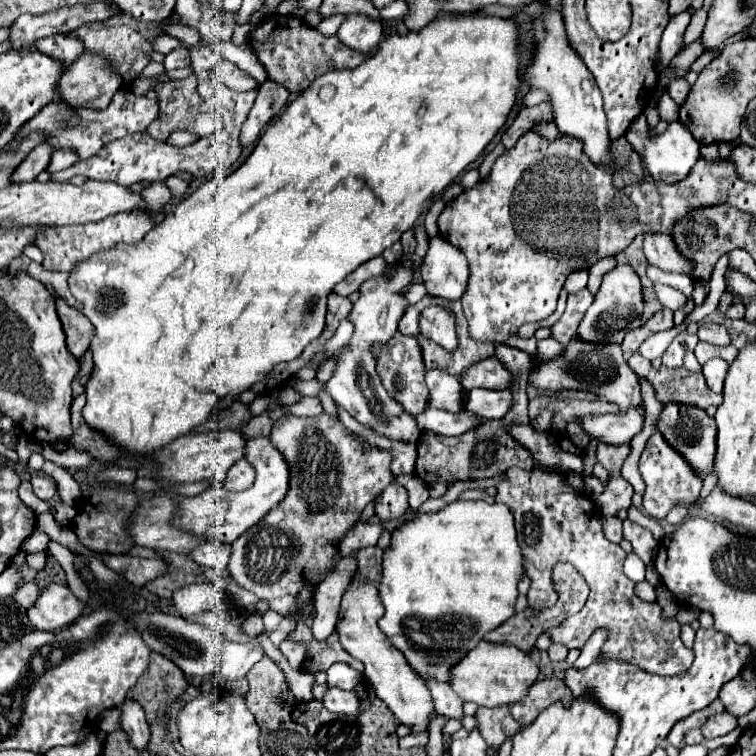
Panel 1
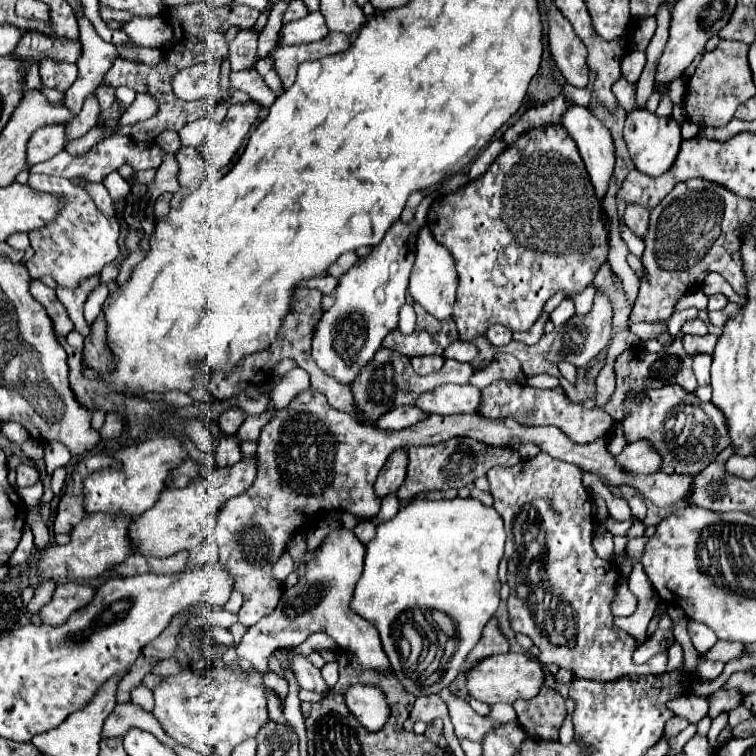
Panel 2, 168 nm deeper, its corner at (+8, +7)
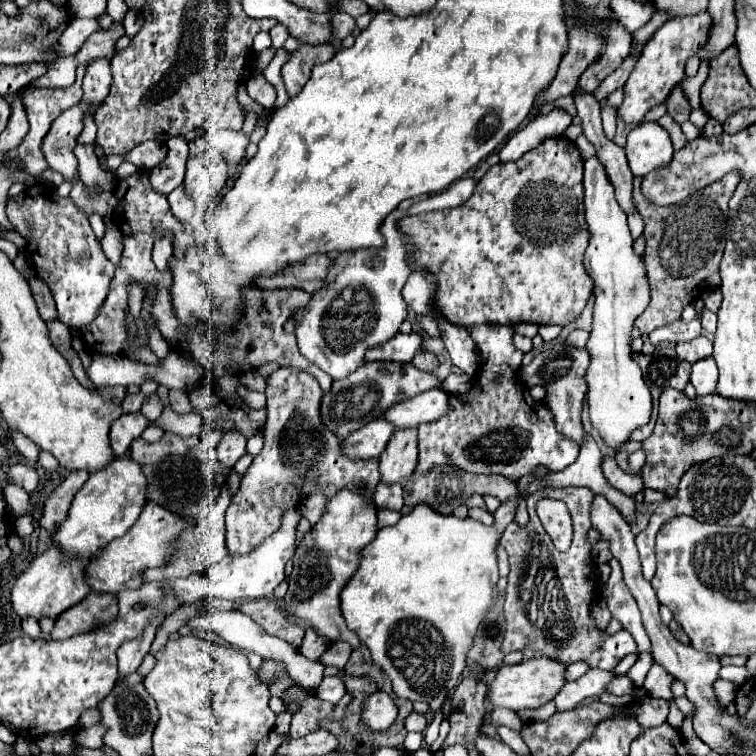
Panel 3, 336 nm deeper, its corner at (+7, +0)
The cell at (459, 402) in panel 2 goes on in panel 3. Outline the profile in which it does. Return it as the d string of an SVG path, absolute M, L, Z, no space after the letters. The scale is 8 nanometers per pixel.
M427 390L403 404L397 404L387 412L387 420L391 420L397 428L419 428L421 424L431 424L451 412L451 396L441 390Z

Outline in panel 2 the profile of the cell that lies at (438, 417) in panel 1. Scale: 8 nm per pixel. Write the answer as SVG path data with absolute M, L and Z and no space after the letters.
M402 405L396 409L390 409L390 413L384 413L374 421L374 427L378 429L390 429L390 431L400 431L406 429L418 421L426 419L426 413L416 409L414 405Z

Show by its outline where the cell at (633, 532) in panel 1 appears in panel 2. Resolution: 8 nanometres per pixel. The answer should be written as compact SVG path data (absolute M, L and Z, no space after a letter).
M636 495L632 497L629 501L629 506L631 507L633 515L637 516L640 520L643 520L646 516L647 508L643 499Z

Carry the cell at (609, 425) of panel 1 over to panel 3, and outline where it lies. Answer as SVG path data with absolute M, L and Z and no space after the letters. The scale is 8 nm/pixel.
M483 324L483 328L467 328L471 338L477 344L479 350L479 372L473 380L473 386L467 394L457 396L457 406L453 412L443 416L443 420L437 420L435 424L423 424L417 428L419 432L419 466L413 474L419 476L419 472L427 472L427 468L439 466L439 464L455 464L467 472L499 472L505 476L511 476L517 480L519 476L531 472L537 464L543 464L551 470L563 470L569 464L573 464L579 456L579 444L575 440L565 438L557 428L551 414L551 408L545 402L533 402L529 388L519 380L517 372L511 372L511 368L521 366L523 352L513 346L513 334L515 330L511 326L493 326Z

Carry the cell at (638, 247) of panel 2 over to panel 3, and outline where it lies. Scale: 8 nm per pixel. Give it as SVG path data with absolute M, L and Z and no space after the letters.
M629 212L627 216L629 216L629 230L631 230L631 236L633 236L633 240L637 240L637 238L641 236L641 232L643 232L643 220L641 220L641 216L639 216L637 212Z

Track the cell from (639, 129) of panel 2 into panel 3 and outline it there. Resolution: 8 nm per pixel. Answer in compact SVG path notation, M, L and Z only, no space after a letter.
M641 122L627 136L627 160L633 176L647 176L653 170L667 168L673 160L673 144L659 122Z

